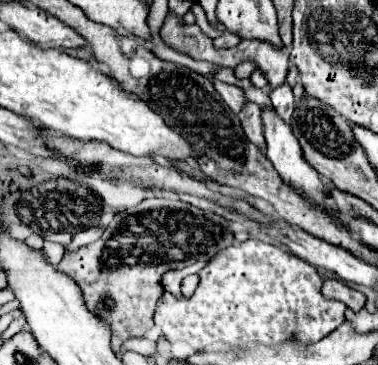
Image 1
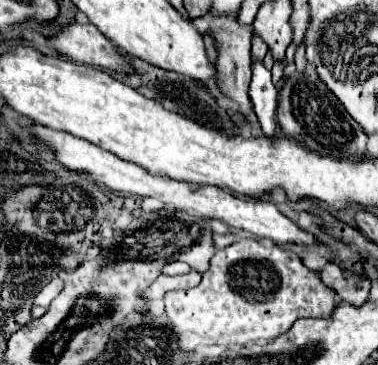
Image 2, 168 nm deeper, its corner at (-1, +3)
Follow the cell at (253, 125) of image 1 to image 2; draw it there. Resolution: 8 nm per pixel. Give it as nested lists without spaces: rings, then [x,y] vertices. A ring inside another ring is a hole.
[[[216,13],[212,15],[204,15],[204,17],[198,17],[196,21],[192,21],[194,27],[200,31],[200,33],[206,33],[208,29],[212,29],[216,41],[220,43],[220,55],[218,55],[218,63],[216,63],[216,69],[218,69],[218,89],[220,89],[220,95],[232,99],[240,113],[242,115],[248,115],[252,113],[252,101],[248,97],[248,81],[252,77],[252,69],[248,69],[248,65],[252,65],[252,57],[250,57],[250,41],[252,41],[252,27],[244,27],[244,25],[238,25],[236,23],[236,15],[230,15],[230,17],[220,17]]]

